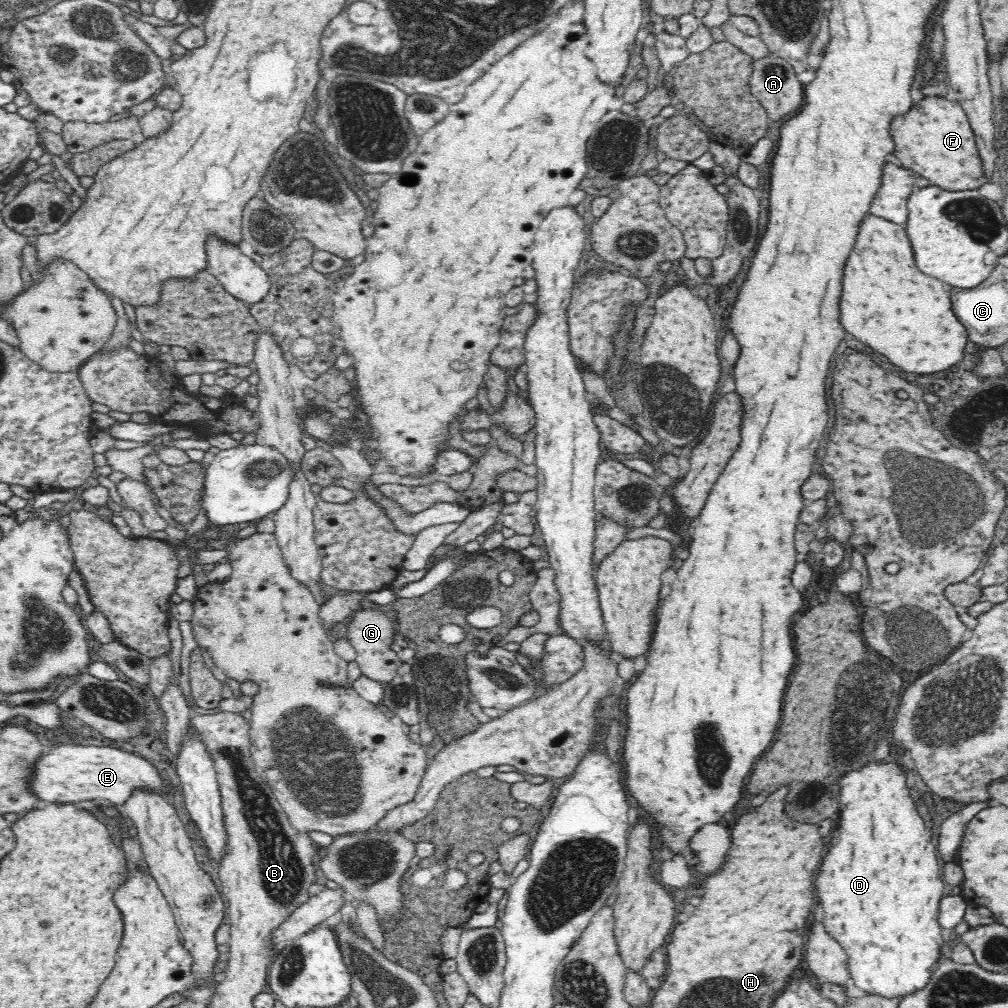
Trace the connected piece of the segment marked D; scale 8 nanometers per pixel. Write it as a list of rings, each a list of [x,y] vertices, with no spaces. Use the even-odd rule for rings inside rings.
[[[868,760],[864,766],[860,768],[852,768],[848,772],[844,772],[838,778],[838,804],[840,804],[840,820],[838,820],[838,828],[832,832],[832,840],[830,840],[830,850],[824,856],[822,864],[820,864],[820,872],[816,878],[816,894],[824,904],[823,909],[825,914],[823,925],[826,927],[828,934],[834,940],[837,940],[848,955],[848,968],[851,974],[851,986],[855,992],[863,990],[868,994],[875,994],[876,996],[906,996],[916,992],[918,988],[924,987],[924,984],[930,980],[932,972],[936,970],[936,966],[940,962],[940,946],[945,942],[940,935],[940,925],[938,924],[938,906],[942,894],[944,894],[944,881],[938,863],[938,856],[936,856],[936,846],[932,842],[932,834],[926,827],[924,820],[920,817],[916,804],[912,797],[910,797],[910,788],[906,785],[906,775],[902,771],[902,766],[899,761]]]

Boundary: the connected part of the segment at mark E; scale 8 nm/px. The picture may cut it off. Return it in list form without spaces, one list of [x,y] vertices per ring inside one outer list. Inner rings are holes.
[[[77,743],[53,744],[50,749],[41,753],[34,766],[28,780],[28,789],[32,795],[36,795],[38,799],[44,803],[50,802],[80,802],[80,800],[103,800],[112,804],[121,806],[126,802],[128,796],[132,794],[134,788],[149,788],[149,790],[170,790],[164,787],[164,782],[160,779],[158,772],[154,766],[140,756],[132,753],[124,752],[115,747],[107,747],[100,745],[81,745]]]

